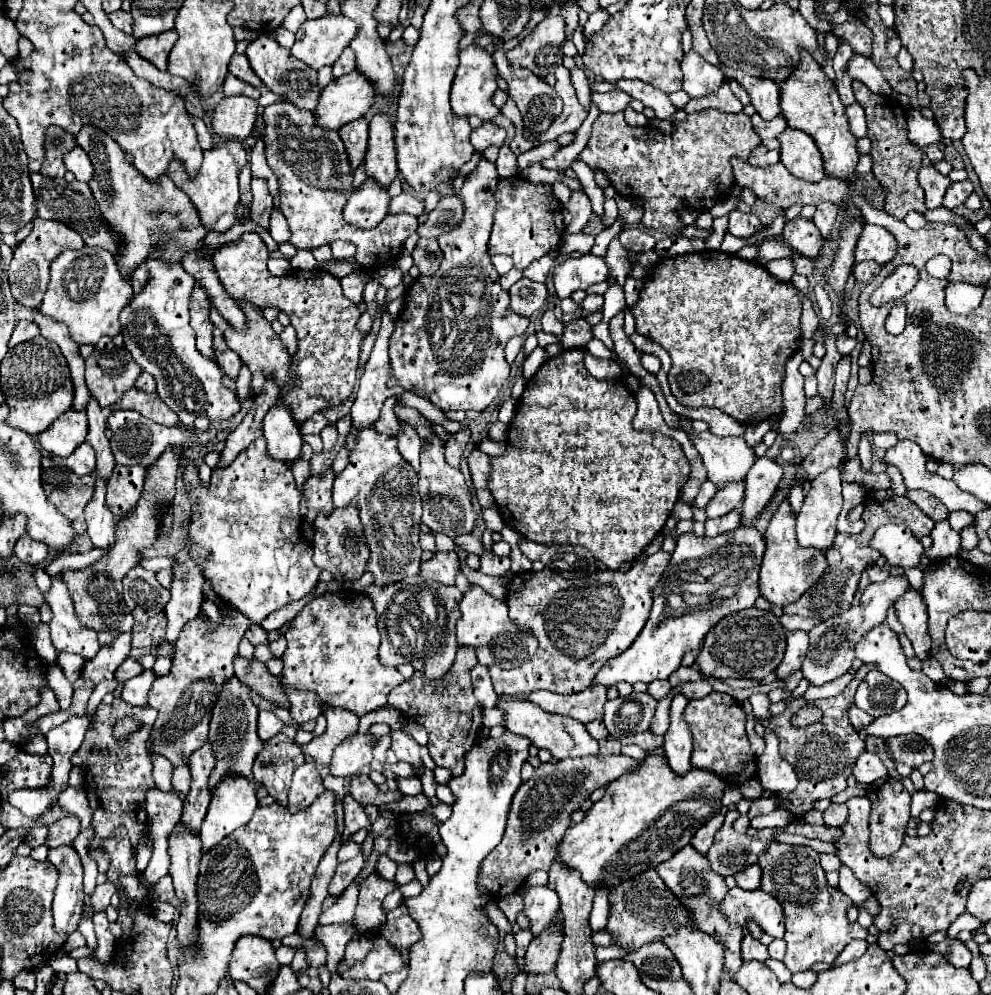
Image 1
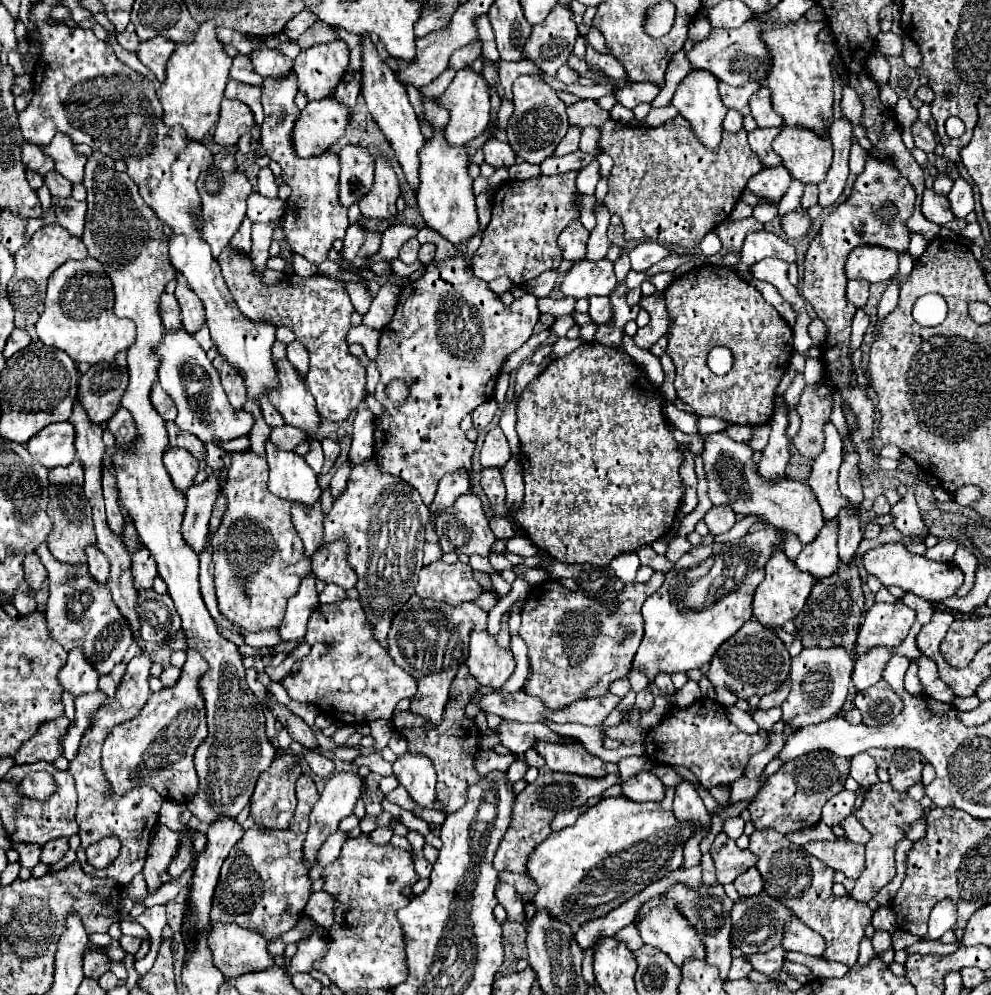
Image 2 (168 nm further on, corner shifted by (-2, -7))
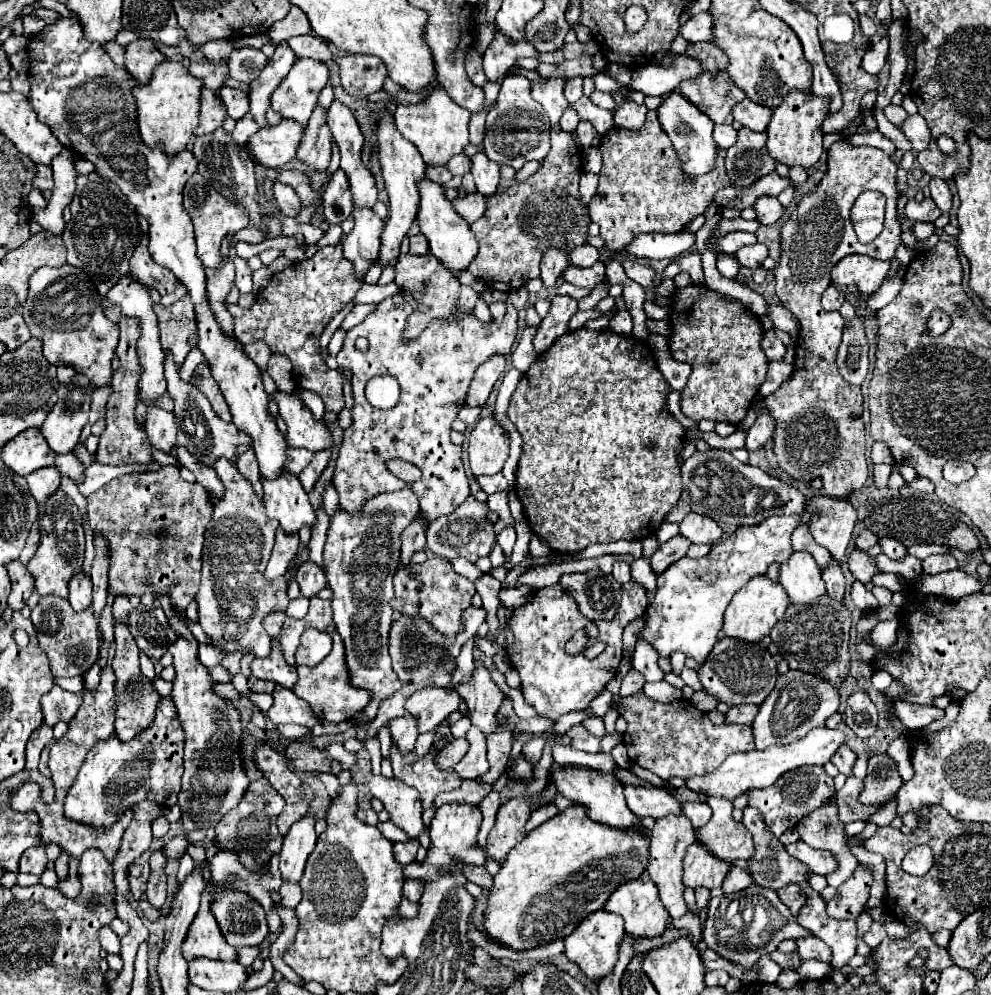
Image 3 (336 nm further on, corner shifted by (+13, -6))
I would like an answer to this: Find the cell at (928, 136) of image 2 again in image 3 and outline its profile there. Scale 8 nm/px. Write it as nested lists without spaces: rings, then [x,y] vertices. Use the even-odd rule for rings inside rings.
[[[888,105],[888,107],[884,109],[884,115],[886,115],[886,119],[888,119],[890,123],[894,123],[896,127],[900,127],[900,125],[906,121],[906,117],[908,117],[908,113],[904,111],[904,107],[898,107],[898,105]]]

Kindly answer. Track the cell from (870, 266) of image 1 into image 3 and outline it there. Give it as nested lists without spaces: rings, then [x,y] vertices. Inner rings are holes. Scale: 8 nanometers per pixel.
[[[830,285],[822,295],[822,307],[826,311],[838,311],[844,305],[844,301],[846,301],[844,293],[840,289],[836,289],[834,285]]]

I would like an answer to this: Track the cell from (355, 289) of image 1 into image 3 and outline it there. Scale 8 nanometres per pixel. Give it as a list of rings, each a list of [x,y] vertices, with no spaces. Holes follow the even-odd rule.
[[[336,329],[336,333],[334,333],[332,339],[330,339],[330,345],[328,345],[328,353],[330,353],[330,355],[336,355],[336,353],[342,349],[344,337],[346,337],[346,331],[344,331],[344,329]]]

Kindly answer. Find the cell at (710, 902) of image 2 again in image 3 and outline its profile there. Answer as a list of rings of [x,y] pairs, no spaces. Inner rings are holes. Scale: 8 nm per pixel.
[[[688,911],[684,917],[680,917],[680,919],[672,919],[672,927],[674,927],[674,929],[686,929],[686,931],[688,931],[688,937],[690,937],[692,943],[698,947],[700,941],[702,941],[704,919],[706,919],[706,917],[704,917],[702,913]]]

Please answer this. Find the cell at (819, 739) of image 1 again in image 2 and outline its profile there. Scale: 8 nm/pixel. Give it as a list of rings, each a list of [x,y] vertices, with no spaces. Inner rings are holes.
[[[813,752],[781,766],[749,804],[753,826],[757,830],[773,828],[783,834],[815,826],[821,820],[823,804],[843,790],[847,776],[849,760],[831,756],[829,752]]]

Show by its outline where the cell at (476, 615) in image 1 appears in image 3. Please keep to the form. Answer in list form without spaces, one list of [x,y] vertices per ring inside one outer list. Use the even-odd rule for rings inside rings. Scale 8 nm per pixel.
[[[474,659],[472,679],[468,683],[456,683],[454,691],[468,699],[472,725],[480,727],[484,735],[496,731],[496,711],[504,699],[504,693],[492,679],[490,669],[480,659]]]

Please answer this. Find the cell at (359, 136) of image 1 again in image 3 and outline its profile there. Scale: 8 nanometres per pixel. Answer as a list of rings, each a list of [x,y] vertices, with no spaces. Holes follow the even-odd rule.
[[[342,169],[330,175],[330,181],[322,193],[322,207],[330,225],[340,225],[354,211],[350,183]]]

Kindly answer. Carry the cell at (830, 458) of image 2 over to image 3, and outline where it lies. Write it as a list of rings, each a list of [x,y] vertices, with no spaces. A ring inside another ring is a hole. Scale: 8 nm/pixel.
[[[812,495],[806,501],[806,511],[810,513],[810,535],[814,541],[826,547],[838,561],[844,559],[858,521],[854,507],[844,499]]]

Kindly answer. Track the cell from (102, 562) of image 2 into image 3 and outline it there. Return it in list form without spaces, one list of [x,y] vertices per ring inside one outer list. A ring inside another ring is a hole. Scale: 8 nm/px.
[[[76,573],[70,579],[68,585],[70,585],[68,601],[72,603],[74,611],[84,611],[84,607],[88,607],[92,603],[92,581],[90,581],[90,575]]]

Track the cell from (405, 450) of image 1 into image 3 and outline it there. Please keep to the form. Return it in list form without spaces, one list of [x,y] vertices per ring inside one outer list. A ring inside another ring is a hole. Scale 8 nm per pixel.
[[[402,291],[400,297],[388,297],[388,299],[380,301],[376,305],[376,309],[360,325],[356,325],[354,329],[350,329],[346,333],[344,347],[336,355],[338,365],[342,369],[352,371],[352,391],[354,391],[352,425],[344,431],[344,439],[342,439],[342,445],[340,445],[340,455],[338,455],[336,471],[334,471],[334,485],[340,493],[340,507],[346,509],[348,513],[358,513],[364,499],[368,499],[372,495],[410,487],[416,493],[416,497],[420,499],[422,513],[432,521],[440,515],[452,513],[470,495],[468,479],[466,479],[464,467],[462,467],[462,447],[452,445],[452,441],[450,441],[450,429],[452,427],[450,425],[456,419],[456,413],[460,411],[460,407],[466,405],[466,393],[468,393],[468,387],[472,383],[472,377],[474,377],[474,371],[478,369],[478,365],[482,365],[494,353],[508,355],[512,351],[512,345],[516,341],[518,309],[506,299],[504,319],[502,321],[492,319],[490,323],[484,323],[474,313],[462,315],[460,305],[456,303],[454,311],[448,317],[432,319],[432,323],[422,331],[420,337],[406,341],[404,339],[404,325],[408,321],[408,315],[412,315],[418,309],[418,305],[420,303],[408,291]],[[358,337],[368,339],[368,349],[366,351],[356,349],[354,341]],[[376,375],[392,375],[400,381],[400,401],[394,409],[388,409],[388,411],[368,409],[368,401],[364,397],[364,385],[368,383],[368,379],[372,379]],[[390,459],[404,459],[404,461],[414,463],[422,471],[422,479],[412,483],[412,485],[402,483],[386,467],[386,463]]]

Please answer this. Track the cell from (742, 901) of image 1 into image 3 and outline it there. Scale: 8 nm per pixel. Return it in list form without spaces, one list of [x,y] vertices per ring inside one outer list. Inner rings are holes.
[[[814,935],[796,939],[796,951],[798,951],[800,959],[822,959],[822,961],[830,963],[830,957],[832,957],[832,953],[828,951],[828,945],[822,943],[820,939],[816,939]]]

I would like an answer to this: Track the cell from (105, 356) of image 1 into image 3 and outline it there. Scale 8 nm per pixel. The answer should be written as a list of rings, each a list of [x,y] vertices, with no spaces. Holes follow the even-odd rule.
[[[74,375],[70,383],[58,387],[58,403],[48,413],[44,427],[40,427],[56,453],[68,453],[76,447],[80,431],[88,423],[92,393],[94,387],[84,375]]]

